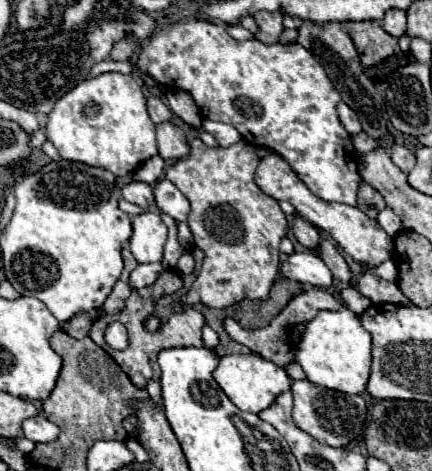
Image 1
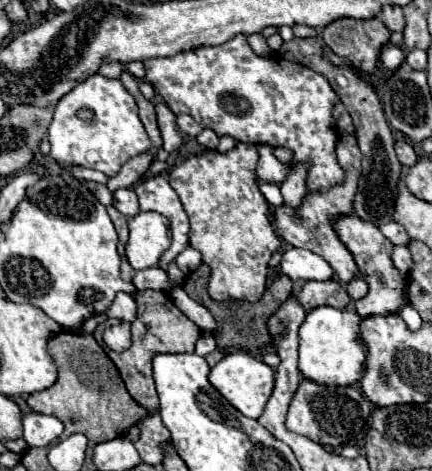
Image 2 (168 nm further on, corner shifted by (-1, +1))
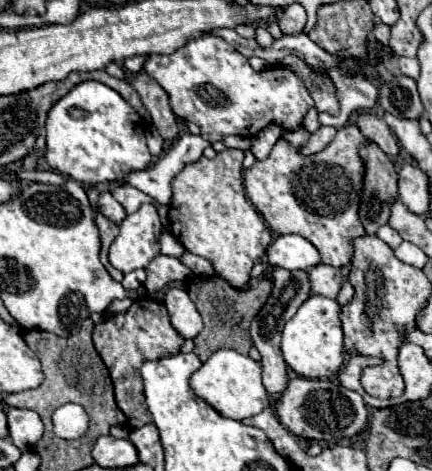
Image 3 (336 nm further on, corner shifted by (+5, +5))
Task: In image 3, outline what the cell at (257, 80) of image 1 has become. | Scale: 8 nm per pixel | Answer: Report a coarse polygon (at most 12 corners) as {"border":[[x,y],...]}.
{"border":[[215,35],[143,71],[209,143],[299,131],[309,89]]}

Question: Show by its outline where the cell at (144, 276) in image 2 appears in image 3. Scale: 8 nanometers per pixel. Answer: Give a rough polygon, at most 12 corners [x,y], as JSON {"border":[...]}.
{"border":[[145,269],[125,273],[121,285],[137,289],[145,281]]}

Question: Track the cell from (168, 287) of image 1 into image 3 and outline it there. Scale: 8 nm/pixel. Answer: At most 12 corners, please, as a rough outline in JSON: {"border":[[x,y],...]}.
{"border":[[151,297],[95,325],[93,343],[129,427],[151,423],[141,365],[181,351]]}

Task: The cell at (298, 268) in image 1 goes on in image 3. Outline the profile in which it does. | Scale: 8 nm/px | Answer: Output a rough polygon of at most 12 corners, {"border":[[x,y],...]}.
{"border":[[279,235],[267,263],[281,269],[317,267],[319,251],[301,235]]}

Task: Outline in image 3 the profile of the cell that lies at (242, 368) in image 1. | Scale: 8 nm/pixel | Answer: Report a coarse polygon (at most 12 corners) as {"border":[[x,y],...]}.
{"border":[[215,351],[191,377],[197,397],[229,419],[267,405],[261,365]]}

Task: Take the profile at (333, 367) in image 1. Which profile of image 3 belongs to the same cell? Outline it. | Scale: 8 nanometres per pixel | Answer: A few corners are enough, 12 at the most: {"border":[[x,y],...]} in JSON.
{"border":[[309,297],[283,329],[285,363],[329,379],[345,363],[337,301]]}

